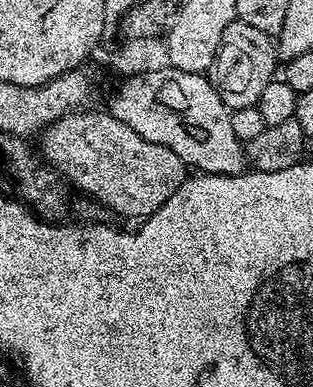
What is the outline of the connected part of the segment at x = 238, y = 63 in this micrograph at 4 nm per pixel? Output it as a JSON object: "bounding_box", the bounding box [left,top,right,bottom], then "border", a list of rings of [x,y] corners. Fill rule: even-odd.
{"bounding_box":[209,21,276,111],"border":[[[238,21],[230,23],[225,33],[221,33],[221,45],[213,57],[209,72],[213,89],[217,89],[223,104],[231,111],[256,106],[265,85],[269,85],[269,81],[276,78],[276,75],[276,44],[272,36],[261,33],[261,29],[253,29],[253,25]]]}

